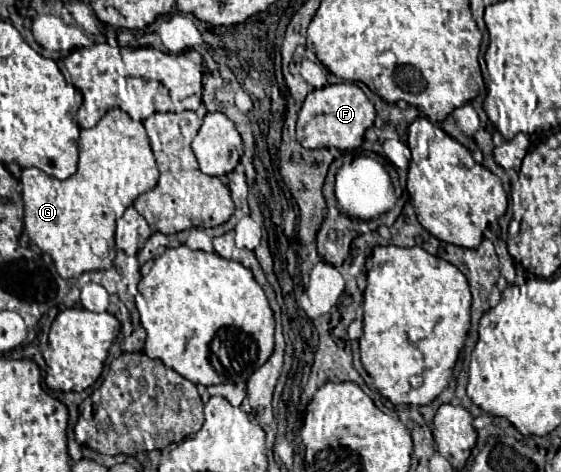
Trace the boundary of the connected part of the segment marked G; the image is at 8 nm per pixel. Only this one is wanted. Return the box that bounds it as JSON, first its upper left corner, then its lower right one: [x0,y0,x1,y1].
[20,108,158,278]

